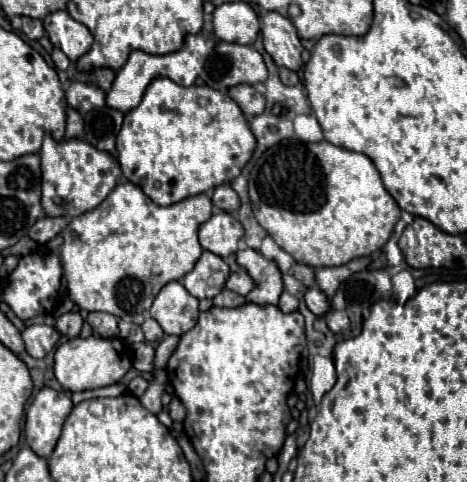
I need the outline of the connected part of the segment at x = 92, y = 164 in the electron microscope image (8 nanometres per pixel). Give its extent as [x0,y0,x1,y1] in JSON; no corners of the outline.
[41,135,121,217]

